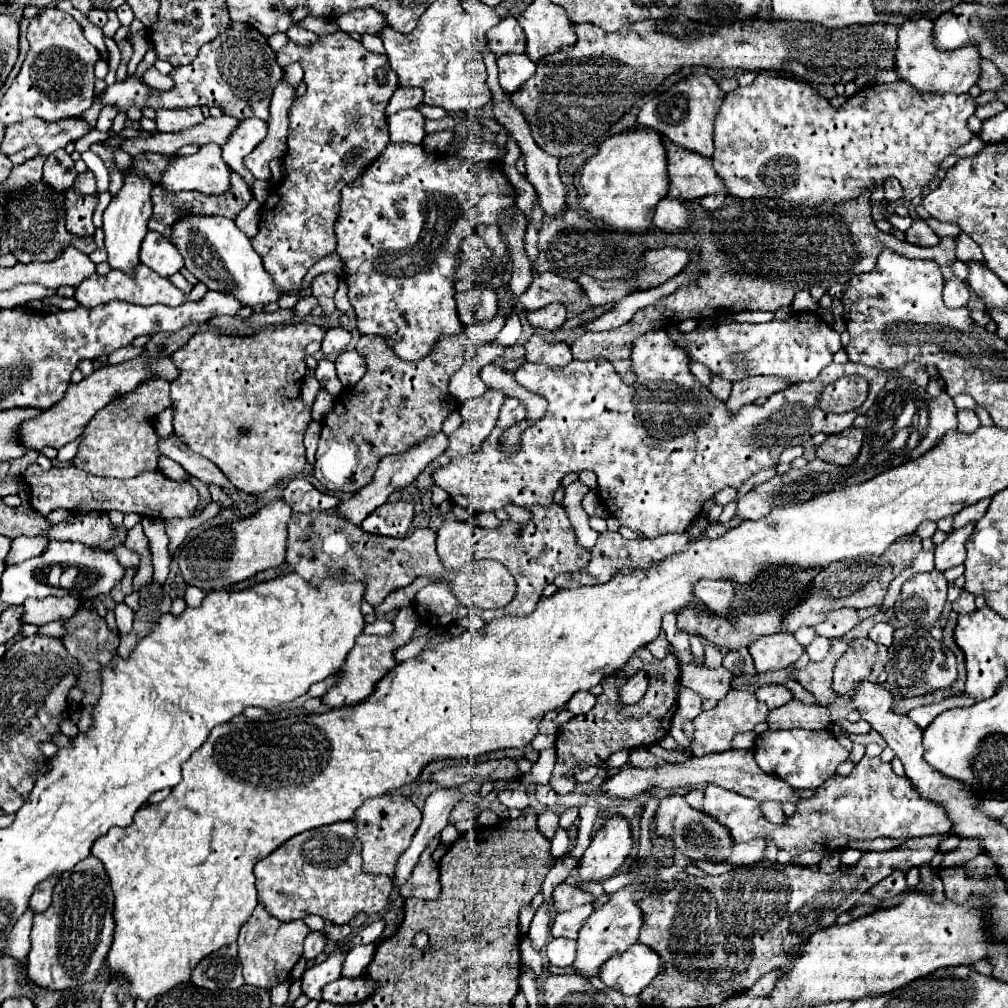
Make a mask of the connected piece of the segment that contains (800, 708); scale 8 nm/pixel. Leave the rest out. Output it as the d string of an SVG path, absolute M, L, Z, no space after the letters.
M791 700L781 708L775 708L767 714L769 730L791 730L791 728L807 728L821 730L831 724L829 708L823 706L807 706L799 700Z

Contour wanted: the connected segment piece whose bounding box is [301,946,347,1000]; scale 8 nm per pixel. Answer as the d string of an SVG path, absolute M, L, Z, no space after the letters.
M337 946L325 962L305 970L305 974L301 978L301 990L309 1000L321 1000L323 986L341 978L341 962L345 956L347 956L347 952L343 952L341 946Z

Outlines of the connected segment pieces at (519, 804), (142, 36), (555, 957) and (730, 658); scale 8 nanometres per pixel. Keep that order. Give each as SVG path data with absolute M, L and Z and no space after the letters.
M515 788L515 790L501 790L501 792L497 794L497 798L499 798L509 810L511 810L511 808L523 810L523 808L529 806L527 792L525 792L525 790L519 790L519 788Z
M142 29L135 34L130 39L130 43L133 48L133 55L127 66L127 76L131 76L135 73L138 64L143 59L146 52L151 48L151 45L153 45L146 29Z
M553 938L547 946L545 946L545 952L547 952L547 958L553 966L571 966L575 962L575 952L577 950L577 944L573 940L567 940L567 938Z
M747 648L729 650L723 654L723 666L731 670L733 676L757 676L757 670L753 666L753 658Z

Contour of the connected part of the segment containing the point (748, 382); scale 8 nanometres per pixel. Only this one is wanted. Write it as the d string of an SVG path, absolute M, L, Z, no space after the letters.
M753 376L753 378L745 378L741 382L733 384L731 396L725 402L729 414L735 414L741 406L751 404L753 400L761 398L761 396L771 396L779 390L785 390L791 382L787 382L785 378L767 378L767 376Z

